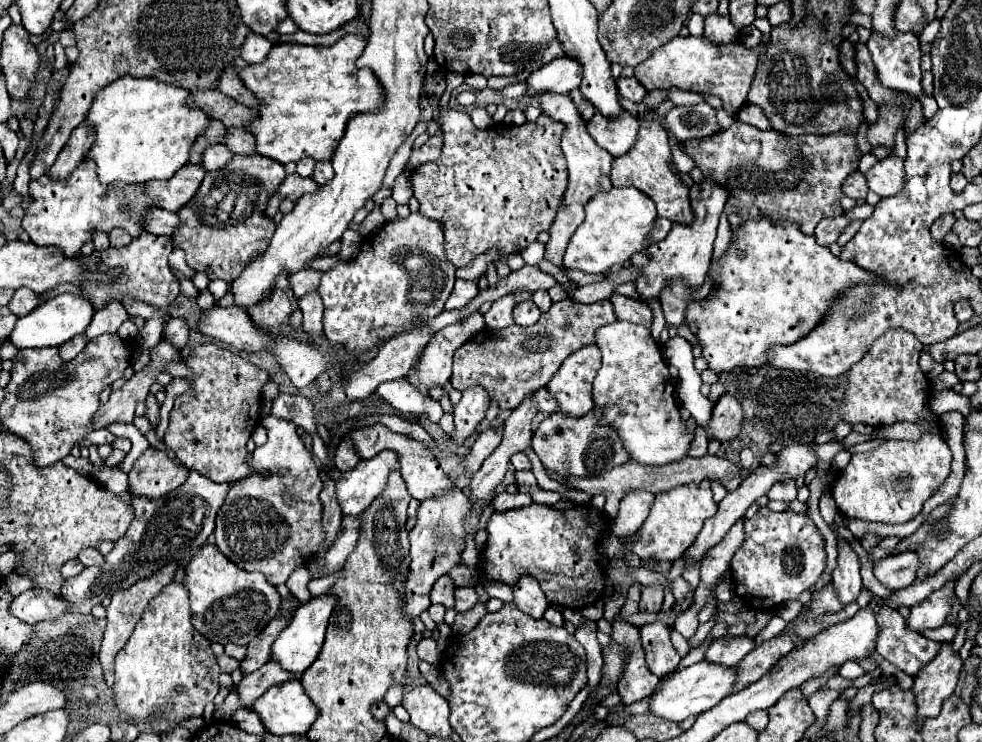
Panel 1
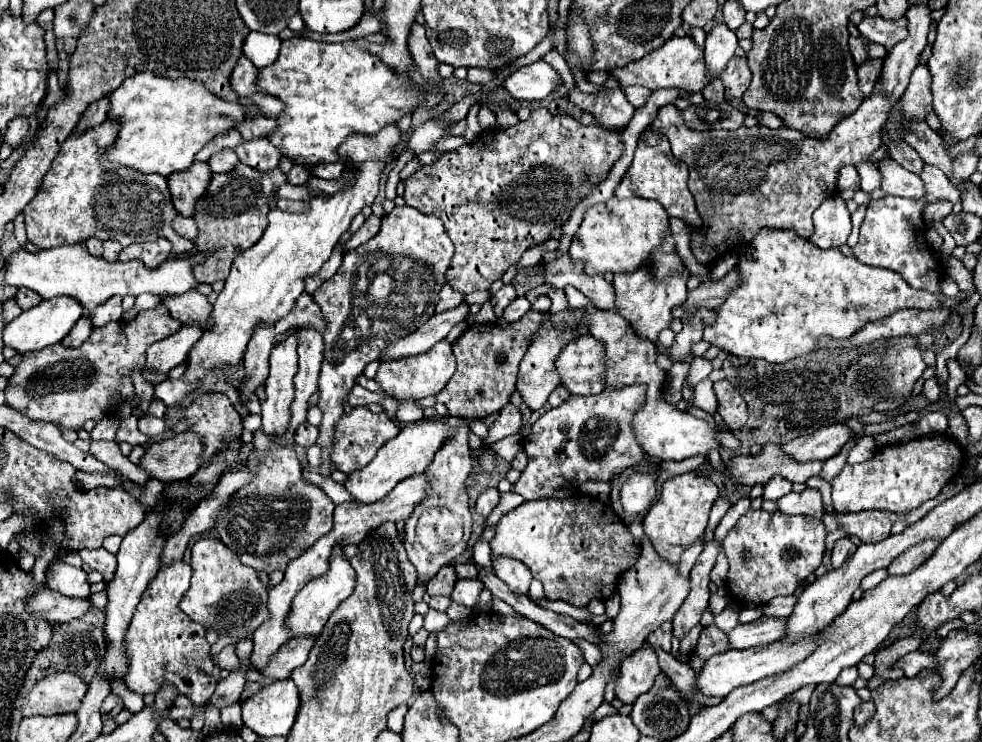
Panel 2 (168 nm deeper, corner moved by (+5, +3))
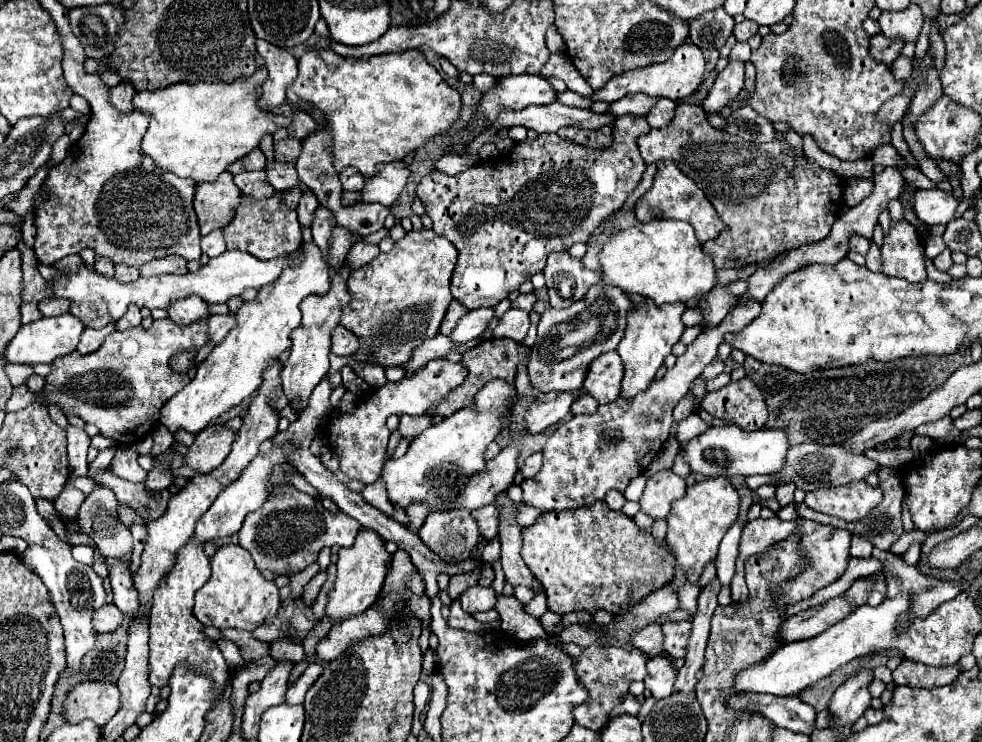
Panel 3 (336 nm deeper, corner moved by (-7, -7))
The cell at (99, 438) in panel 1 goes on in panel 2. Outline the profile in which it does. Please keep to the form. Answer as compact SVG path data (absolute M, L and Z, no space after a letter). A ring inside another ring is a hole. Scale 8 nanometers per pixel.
M134 415L120 421L120 427L118 427L118 431L116 431L116 443L124 443L124 441L130 443L130 445L136 445L136 443L146 445L146 443L150 443L150 437L146 437L144 433L138 431L136 421L138 421L138 419L136 419Z

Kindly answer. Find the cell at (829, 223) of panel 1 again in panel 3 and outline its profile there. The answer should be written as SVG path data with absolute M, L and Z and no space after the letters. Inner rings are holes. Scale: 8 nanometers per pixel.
M852 235L850 237L850 251L866 255L868 249L870 249L870 241L866 237L860 237L860 235Z

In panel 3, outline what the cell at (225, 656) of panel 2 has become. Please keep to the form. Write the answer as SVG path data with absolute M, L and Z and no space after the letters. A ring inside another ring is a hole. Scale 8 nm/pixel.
M222 629L224 639L236 643L246 663L256 661L260 657L270 655L270 645L264 641L258 641L250 631L236 631L236 629Z

